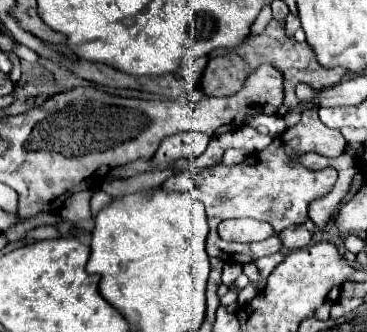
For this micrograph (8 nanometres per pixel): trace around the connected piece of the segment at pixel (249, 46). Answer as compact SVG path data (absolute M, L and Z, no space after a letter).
M260 33L260 35L254 35L250 39L244 39L244 43L234 47L234 51L230 51L226 57L212 57L208 61L204 73L202 73L200 87L206 95L218 95L218 97L234 95L238 89L244 87L244 81L248 79L248 75L254 73L254 69L258 69L262 63L270 63L282 73L284 78L284 105L286 107L298 105L298 99L294 95L296 83L304 81L304 83L310 83L314 89L326 89L326 87L340 83L340 79L346 75L346 69L342 69L342 67L336 67L336 69L320 67L316 57L314 57L314 51L310 49L308 43L298 43L298 41L288 39L284 35L264 37L264 33Z

